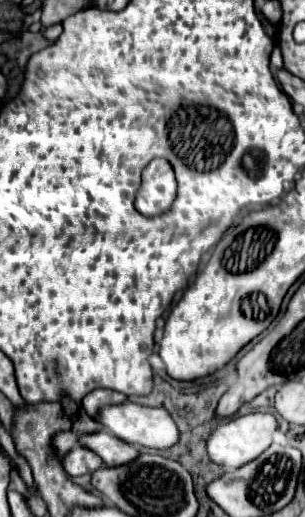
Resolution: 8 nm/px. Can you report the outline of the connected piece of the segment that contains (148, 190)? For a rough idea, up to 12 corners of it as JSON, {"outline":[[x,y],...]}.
{"outline":[[156,158],[142,172],[136,210],[166,212],[176,198],[174,170]]}

